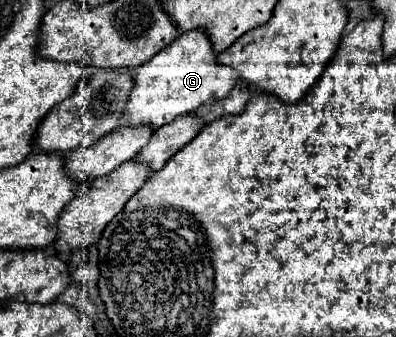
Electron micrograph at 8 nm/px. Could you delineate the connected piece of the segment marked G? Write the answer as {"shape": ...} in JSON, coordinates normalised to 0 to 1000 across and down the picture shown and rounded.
{"shape":[[[508,86],[472,92],[427,139],[402,151],[381,181],[336,205],[336,264],[311,329],[311,371],[371,371],[381,383],[402,383],[452,341],[487,335],[513,306],[568,294],[593,246],[598,217],[583,199],[548,187],[548,163],[533,145],[528,110]]]}

